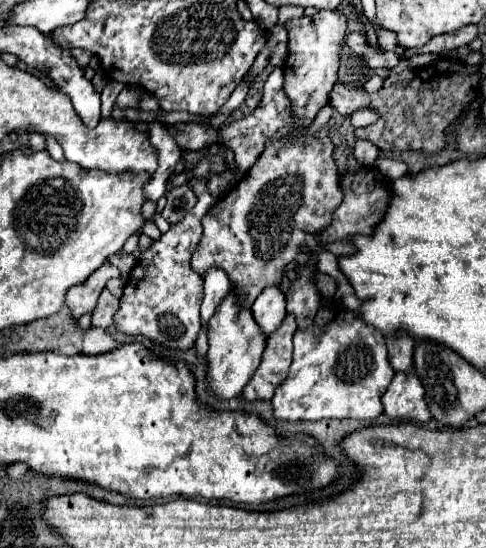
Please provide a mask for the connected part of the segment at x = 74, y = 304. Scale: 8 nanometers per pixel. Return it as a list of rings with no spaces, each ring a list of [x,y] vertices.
[[[105,264],[99,270],[95,270],[95,274],[91,274],[83,284],[77,284],[77,286],[67,290],[65,304],[67,304],[69,312],[71,312],[71,320],[77,322],[83,314],[93,312],[93,308],[97,304],[97,298],[99,298],[99,292],[105,288],[105,282],[112,277],[127,280],[127,277],[122,275],[119,268]]]

